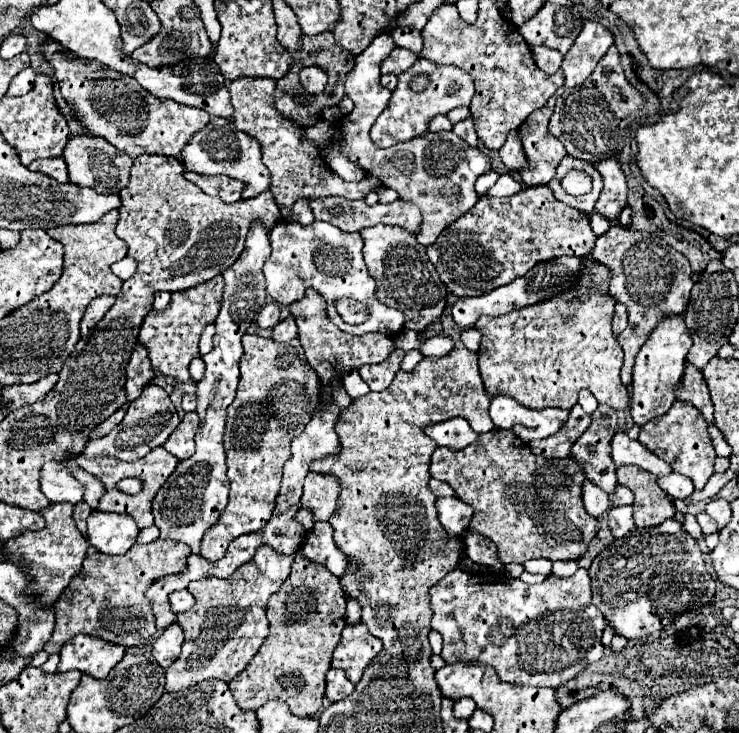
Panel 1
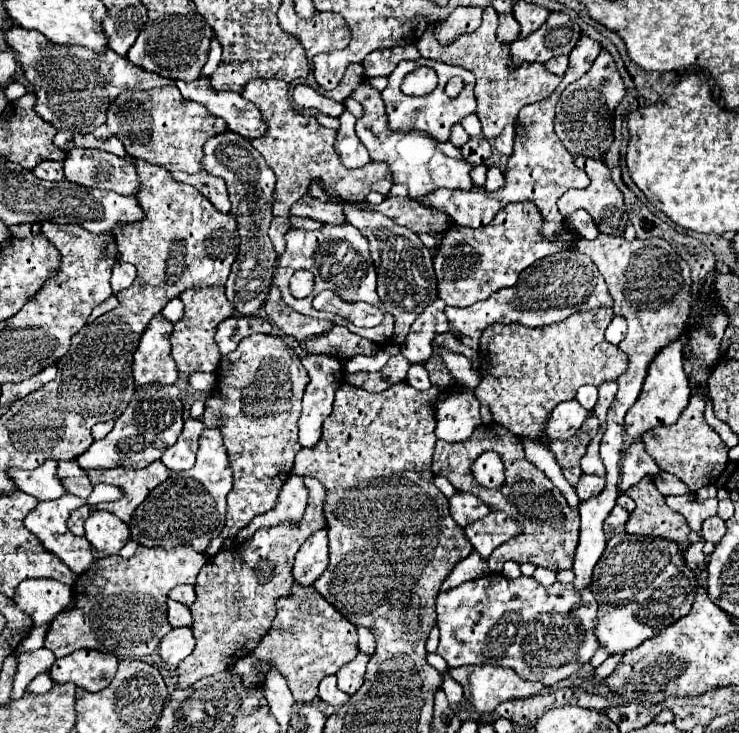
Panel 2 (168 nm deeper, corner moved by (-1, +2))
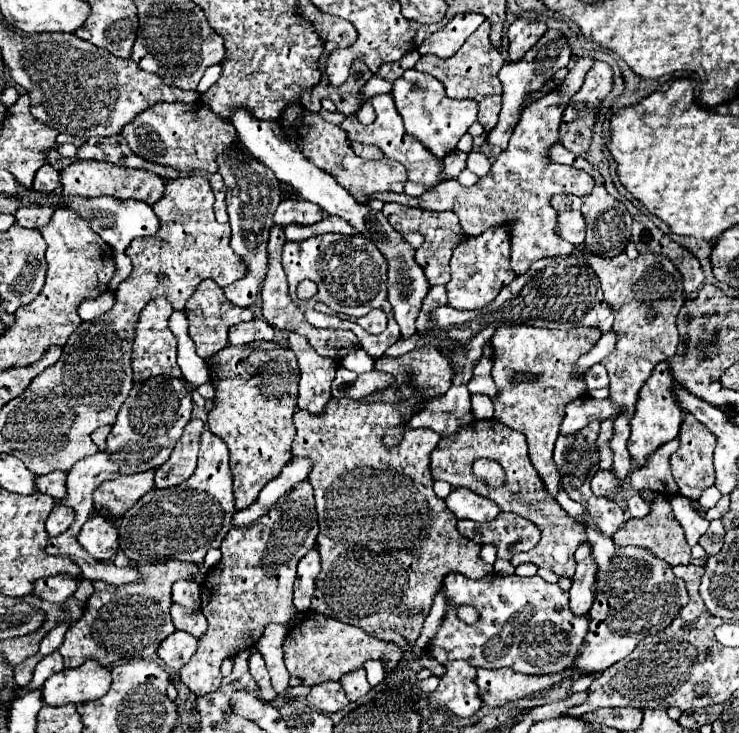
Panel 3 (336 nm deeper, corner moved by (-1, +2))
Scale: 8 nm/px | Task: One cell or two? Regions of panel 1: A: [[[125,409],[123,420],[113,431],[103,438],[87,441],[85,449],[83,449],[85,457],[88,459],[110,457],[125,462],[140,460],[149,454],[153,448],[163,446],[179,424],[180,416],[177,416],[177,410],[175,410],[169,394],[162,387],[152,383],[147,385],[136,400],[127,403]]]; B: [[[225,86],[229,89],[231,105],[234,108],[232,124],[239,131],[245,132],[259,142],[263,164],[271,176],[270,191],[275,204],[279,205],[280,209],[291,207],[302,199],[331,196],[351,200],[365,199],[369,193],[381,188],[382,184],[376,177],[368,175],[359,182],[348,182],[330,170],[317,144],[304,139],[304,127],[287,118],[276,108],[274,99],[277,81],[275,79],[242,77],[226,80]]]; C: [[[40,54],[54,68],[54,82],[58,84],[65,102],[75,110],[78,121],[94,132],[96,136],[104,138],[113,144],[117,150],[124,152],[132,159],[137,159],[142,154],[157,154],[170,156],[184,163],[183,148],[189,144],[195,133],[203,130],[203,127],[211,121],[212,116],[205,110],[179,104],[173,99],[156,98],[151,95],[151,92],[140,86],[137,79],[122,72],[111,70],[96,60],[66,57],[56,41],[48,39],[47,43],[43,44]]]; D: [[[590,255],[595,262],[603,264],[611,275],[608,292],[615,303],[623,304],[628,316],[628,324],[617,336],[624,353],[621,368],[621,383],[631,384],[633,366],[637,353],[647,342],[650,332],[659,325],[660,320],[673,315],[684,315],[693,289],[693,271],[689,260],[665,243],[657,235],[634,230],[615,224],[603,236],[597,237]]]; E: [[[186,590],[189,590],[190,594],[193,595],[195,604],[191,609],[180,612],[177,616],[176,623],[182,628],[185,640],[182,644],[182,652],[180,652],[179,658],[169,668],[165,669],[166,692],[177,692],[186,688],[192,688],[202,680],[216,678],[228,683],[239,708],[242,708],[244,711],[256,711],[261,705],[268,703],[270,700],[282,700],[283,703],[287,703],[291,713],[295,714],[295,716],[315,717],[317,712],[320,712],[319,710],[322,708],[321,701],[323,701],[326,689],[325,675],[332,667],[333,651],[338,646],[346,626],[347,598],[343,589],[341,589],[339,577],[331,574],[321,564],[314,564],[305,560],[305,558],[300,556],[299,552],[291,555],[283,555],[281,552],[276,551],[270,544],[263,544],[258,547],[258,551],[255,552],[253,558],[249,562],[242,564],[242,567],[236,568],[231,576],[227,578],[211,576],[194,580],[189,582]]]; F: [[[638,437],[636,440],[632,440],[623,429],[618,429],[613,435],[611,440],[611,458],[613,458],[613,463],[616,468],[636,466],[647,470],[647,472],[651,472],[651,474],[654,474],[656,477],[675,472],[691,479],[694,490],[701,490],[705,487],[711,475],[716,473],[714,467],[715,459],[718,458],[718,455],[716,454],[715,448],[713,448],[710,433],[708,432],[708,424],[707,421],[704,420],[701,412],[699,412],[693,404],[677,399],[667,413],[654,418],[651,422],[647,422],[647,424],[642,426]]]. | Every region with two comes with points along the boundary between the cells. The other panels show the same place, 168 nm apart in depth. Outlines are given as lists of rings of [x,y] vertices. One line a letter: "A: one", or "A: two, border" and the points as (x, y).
A: one
B: one
C: one
D: one
E: two, border (295, 554), (289, 575), (266, 601), (267, 635), (246, 666), (228, 683)
F: two, border (636, 440), (638, 439), (660, 457), (672, 471)

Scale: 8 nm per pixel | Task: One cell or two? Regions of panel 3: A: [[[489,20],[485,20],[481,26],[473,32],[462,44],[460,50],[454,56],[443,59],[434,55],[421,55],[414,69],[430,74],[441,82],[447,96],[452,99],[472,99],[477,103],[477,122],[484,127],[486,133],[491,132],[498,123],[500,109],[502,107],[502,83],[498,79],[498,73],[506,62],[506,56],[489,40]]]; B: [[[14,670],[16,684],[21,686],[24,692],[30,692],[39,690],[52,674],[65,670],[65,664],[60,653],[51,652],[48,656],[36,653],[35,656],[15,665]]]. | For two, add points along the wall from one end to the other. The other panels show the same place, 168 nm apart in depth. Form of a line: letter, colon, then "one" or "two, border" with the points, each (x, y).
A: one
B: two, border (44, 654), (34, 666), (31, 682), (23, 689)

